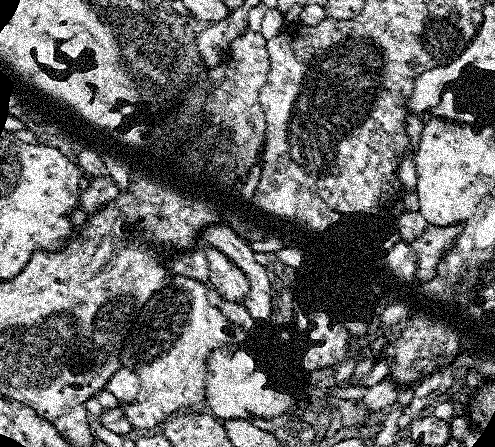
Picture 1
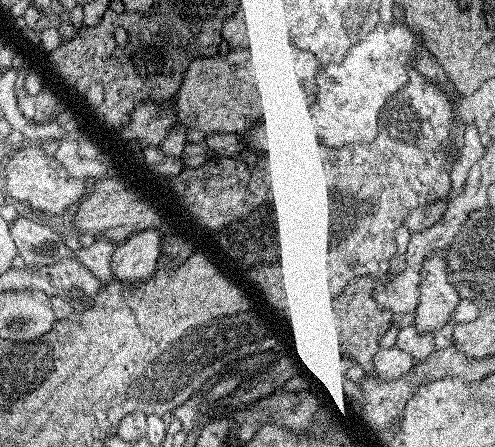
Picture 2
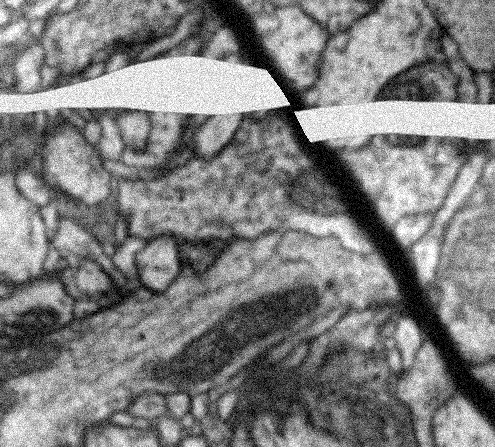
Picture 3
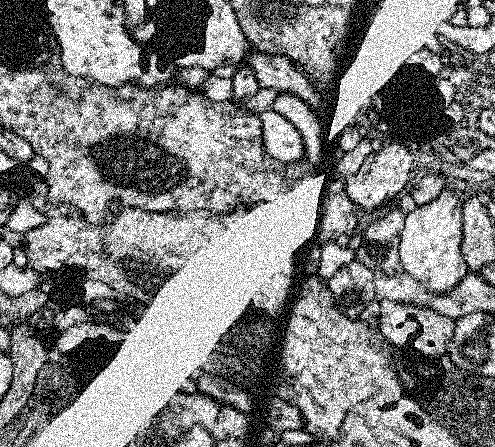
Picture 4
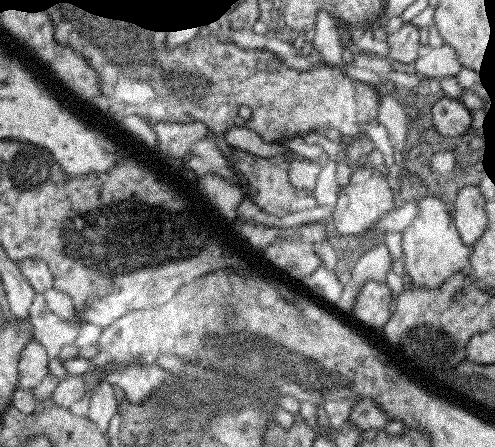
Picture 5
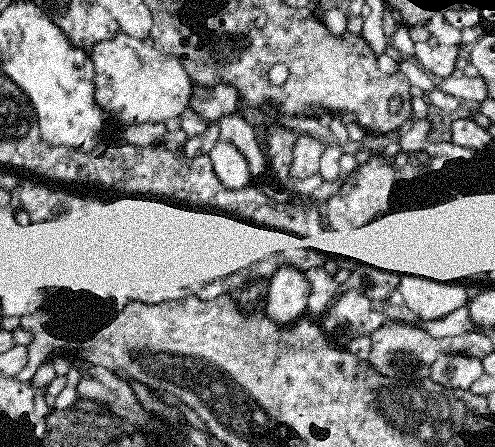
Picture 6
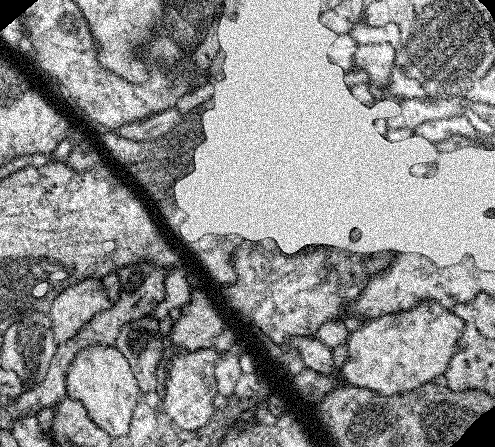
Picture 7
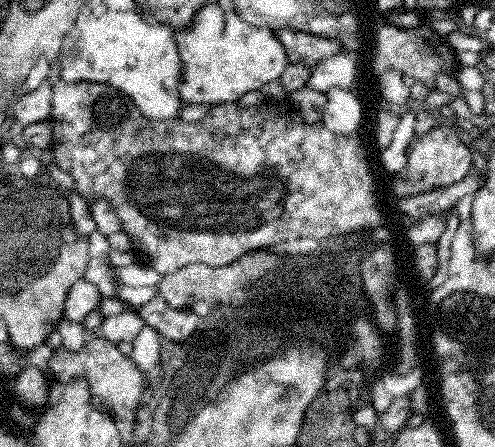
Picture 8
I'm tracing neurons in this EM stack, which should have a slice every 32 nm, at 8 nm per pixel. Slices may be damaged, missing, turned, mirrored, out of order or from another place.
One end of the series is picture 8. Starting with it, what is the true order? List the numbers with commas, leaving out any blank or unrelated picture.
8, 1, 5, 3, 6, 2, 4, 7

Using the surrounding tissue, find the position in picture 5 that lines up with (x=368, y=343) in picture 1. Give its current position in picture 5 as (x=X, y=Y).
(x=350, y=150)

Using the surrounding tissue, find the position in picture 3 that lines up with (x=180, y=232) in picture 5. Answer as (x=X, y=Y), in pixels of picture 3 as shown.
(x=322, y=189)

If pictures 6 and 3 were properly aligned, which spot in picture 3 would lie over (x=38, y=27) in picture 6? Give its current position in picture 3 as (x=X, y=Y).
(x=385, y=19)

